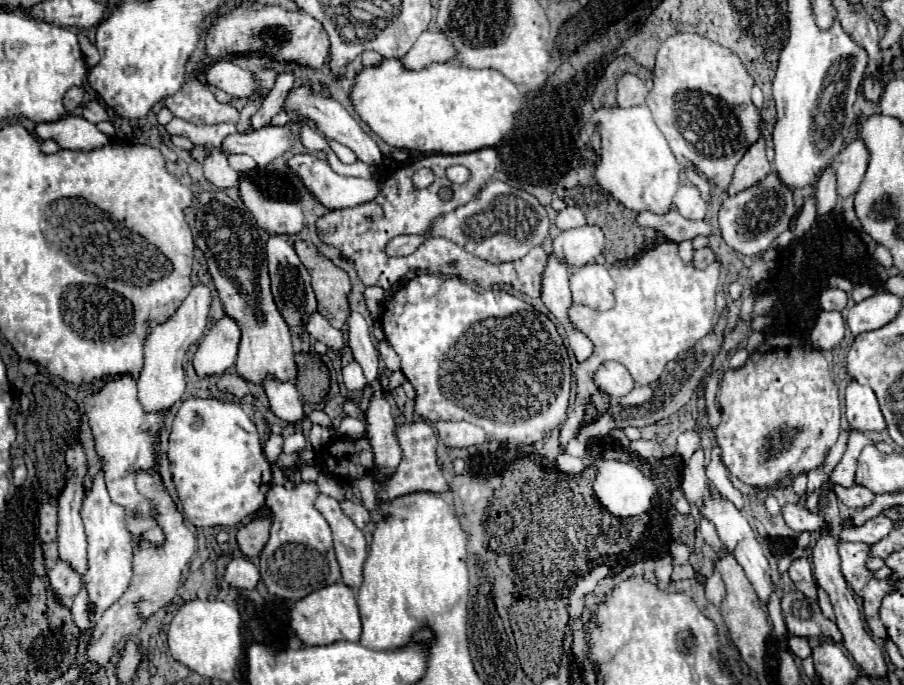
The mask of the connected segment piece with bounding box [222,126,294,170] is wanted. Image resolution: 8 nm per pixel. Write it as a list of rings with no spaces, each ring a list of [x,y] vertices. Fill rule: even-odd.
[[[266,126],[248,134],[232,134],[222,142],[222,152],[244,152],[258,162],[258,168],[264,170],[274,158],[288,152],[294,140],[288,128]]]

